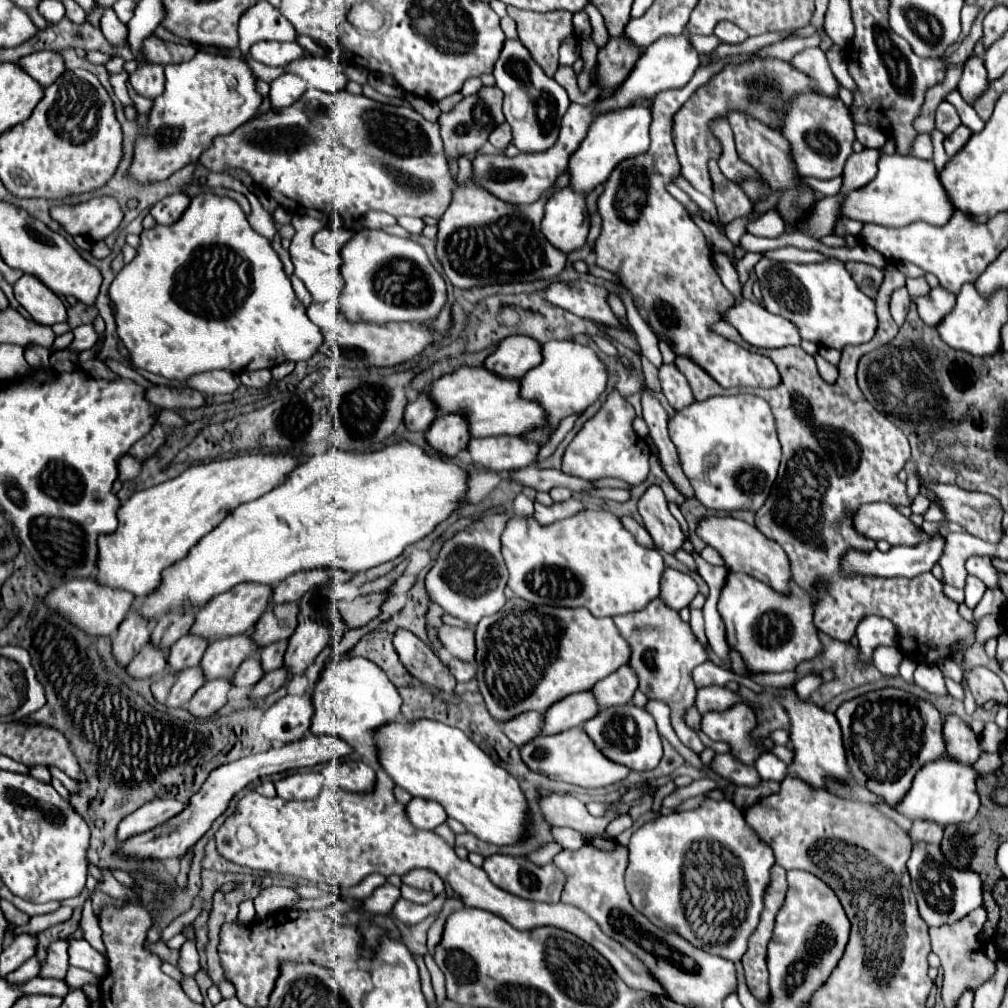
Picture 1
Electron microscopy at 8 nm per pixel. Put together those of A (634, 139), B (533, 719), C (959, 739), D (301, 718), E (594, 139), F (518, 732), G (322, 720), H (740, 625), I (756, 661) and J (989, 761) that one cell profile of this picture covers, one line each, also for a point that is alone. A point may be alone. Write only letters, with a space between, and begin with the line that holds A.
A E
B F
C
D
G
H I
J

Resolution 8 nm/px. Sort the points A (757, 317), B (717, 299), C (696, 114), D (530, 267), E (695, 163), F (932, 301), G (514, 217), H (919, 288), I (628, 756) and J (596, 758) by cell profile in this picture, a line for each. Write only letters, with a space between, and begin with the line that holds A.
A
B
C E
D G
F
H
I
J

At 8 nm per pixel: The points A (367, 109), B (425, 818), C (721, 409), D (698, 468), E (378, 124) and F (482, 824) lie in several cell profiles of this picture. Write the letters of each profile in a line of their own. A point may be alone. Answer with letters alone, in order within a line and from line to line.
A E
B
C D
F

